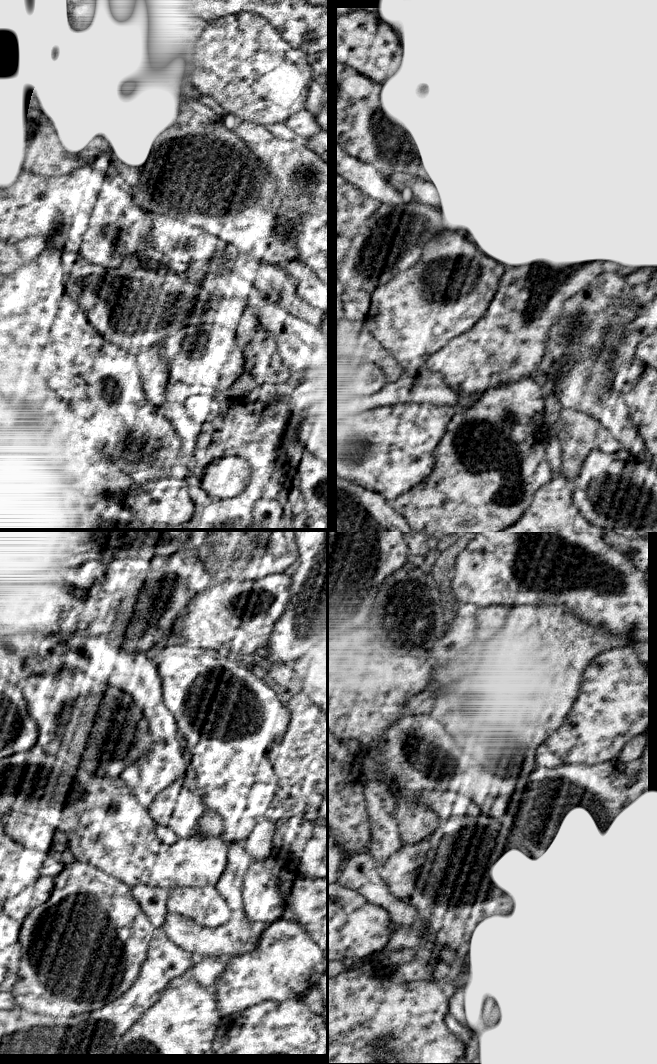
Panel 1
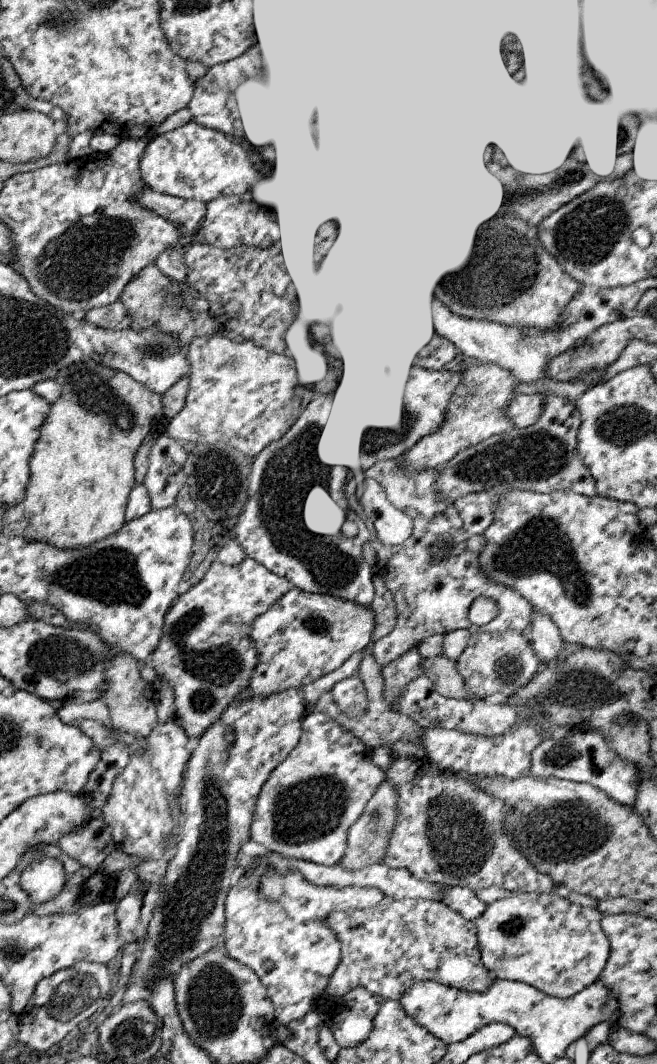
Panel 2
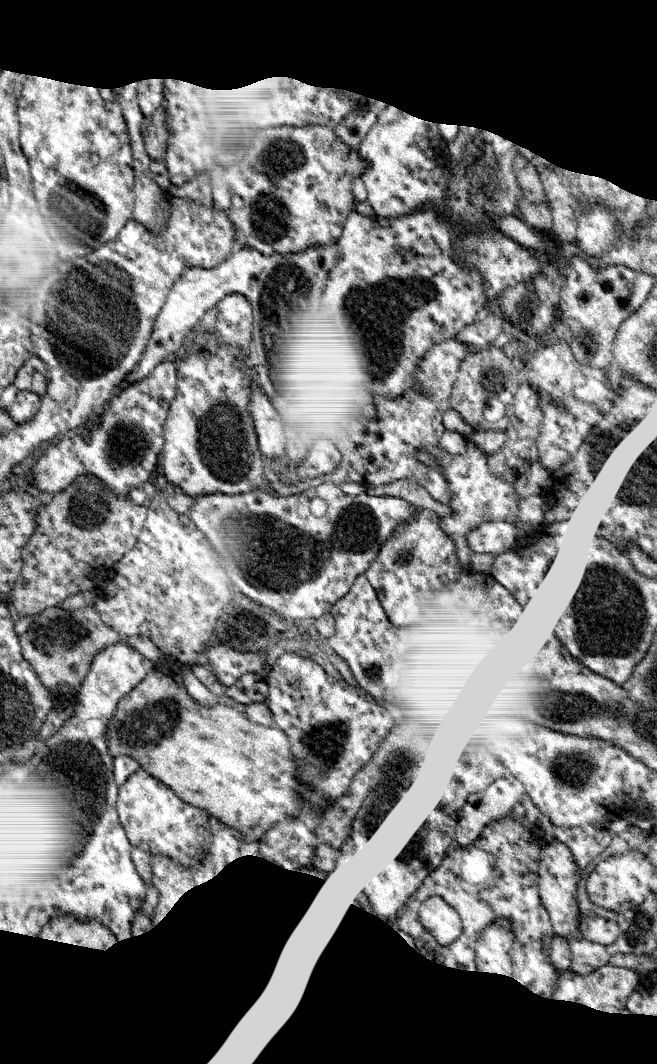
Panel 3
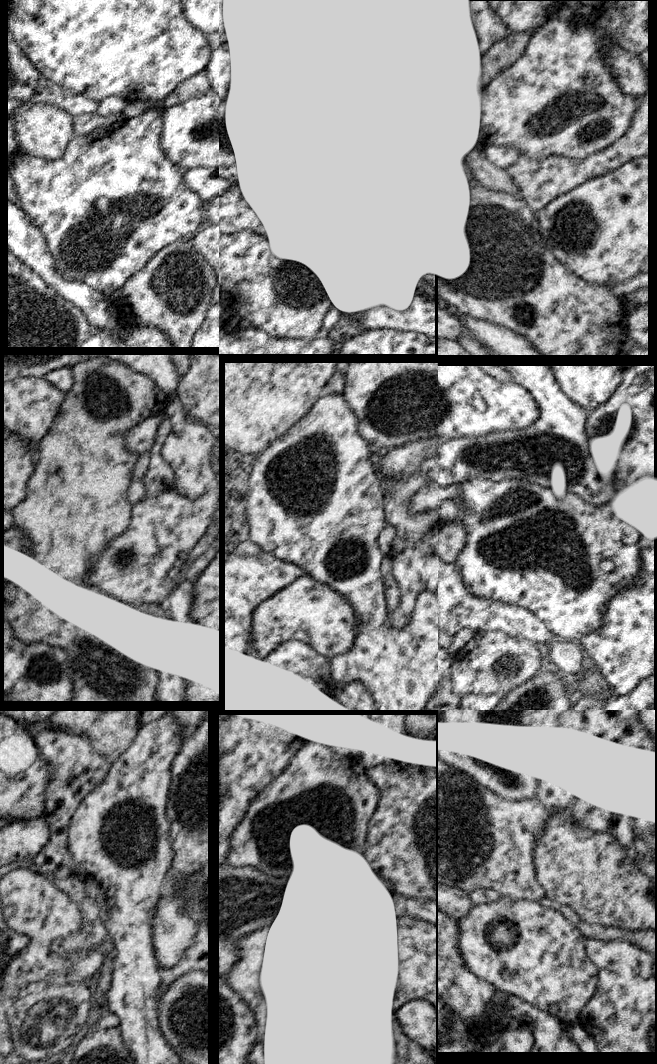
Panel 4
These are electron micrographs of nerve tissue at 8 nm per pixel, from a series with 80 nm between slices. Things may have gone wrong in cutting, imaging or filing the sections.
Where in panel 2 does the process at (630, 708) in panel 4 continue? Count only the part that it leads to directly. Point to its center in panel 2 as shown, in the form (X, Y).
(586, 757)

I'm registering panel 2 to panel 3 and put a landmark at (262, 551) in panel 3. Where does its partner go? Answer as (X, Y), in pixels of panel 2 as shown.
(293, 481)

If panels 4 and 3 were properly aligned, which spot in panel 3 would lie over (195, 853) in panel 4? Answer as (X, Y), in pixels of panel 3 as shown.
(606, 711)

